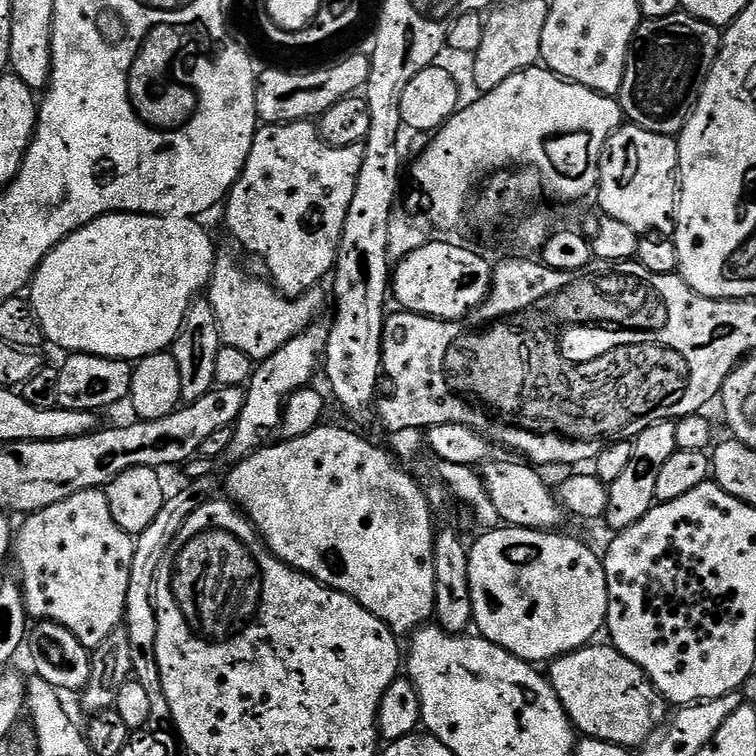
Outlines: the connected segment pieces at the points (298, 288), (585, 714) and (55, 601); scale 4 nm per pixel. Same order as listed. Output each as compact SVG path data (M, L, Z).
M303 120L257 127L246 166L223 205L224 224L229 234L250 255L257 256L268 267L267 275L276 285L276 290L293 298L313 291L319 285L316 283L335 269L342 226L346 226L346 210L350 210L350 202L354 199L354 186L358 182L358 170L362 170L364 157L363 143L345 148L324 146L317 156L304 152L304 128L306 124Z
M585 646L577 652L570 652L566 656L551 661L550 683L553 690L556 691L560 705L567 712L569 720L579 731L580 728L584 731L585 737L607 740L610 744L618 744L629 750L635 749L637 746L643 745L648 737L665 723L666 701L634 661L627 660L621 652L617 652L611 646L596 647Z
M88 488L41 512L33 512L14 532L14 564L20 567L18 583L24 590L24 605L33 621L52 620L66 626L89 650L109 643L108 635L124 623L126 586L130 586L130 562L134 562L134 540L110 514L107 491Z

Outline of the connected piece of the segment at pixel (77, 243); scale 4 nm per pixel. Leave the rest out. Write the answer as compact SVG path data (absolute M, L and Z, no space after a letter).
M111 212L108 216L99 216L98 219L90 221L85 228L80 228L74 234L67 236L59 246L50 250L50 254L40 264L40 269L33 276L30 285L32 309L36 312L38 322L42 326L45 341L49 345L57 344L58 347L65 348L65 353L68 354L85 352L91 356L105 356L111 360L129 362L139 362L150 354L158 354L171 349L193 300L207 289L212 279L212 271L216 269L218 249L212 245L211 234L200 223L201 221L196 218L187 220L173 216L145 216L135 212Z

